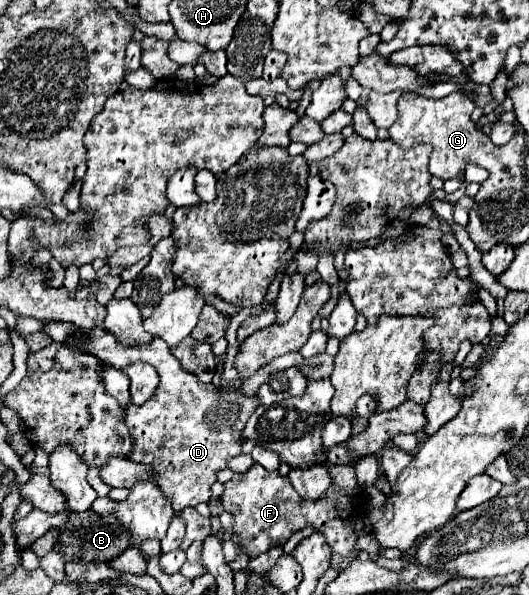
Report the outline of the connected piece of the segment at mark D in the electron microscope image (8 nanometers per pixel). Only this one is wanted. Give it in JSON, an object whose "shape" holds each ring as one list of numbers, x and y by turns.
{"shape":[[100,328,90,332,84,330,84,334,90,334,90,342,68,338,66,344,94,354,118,370,126,368,130,362,148,362,160,374,154,396,144,406,130,404,125,409,124,424,134,440,132,454,128,456,130,462,152,466,152,472,158,476,154,480,158,480,158,486,170,498,176,514,184,508,196,508,200,502,208,502,216,472,226,468,228,460,242,452,242,428,260,406,258,396,244,396,228,386,218,388,212,382,198,382,198,378,184,370,170,354,170,348,162,338,154,338,150,344,126,346]]}

